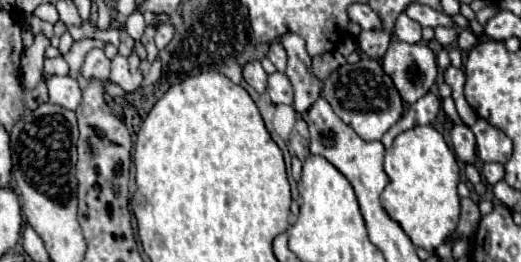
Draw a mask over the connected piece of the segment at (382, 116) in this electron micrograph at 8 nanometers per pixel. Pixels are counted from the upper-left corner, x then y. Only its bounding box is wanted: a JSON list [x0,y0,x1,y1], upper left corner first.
[323,55,403,141]

